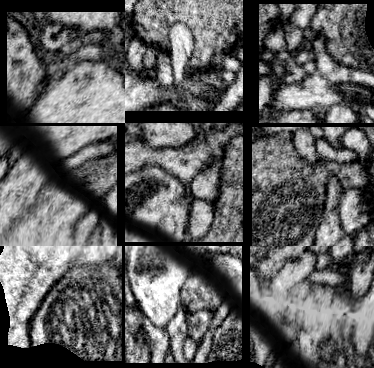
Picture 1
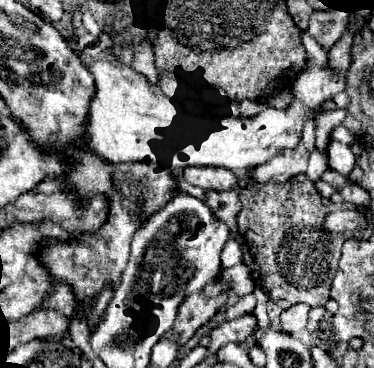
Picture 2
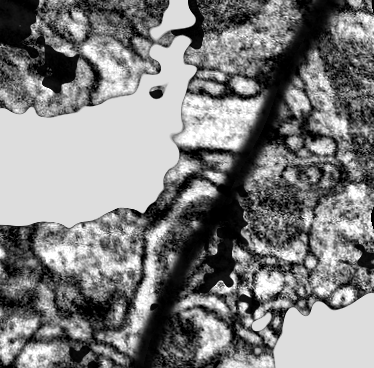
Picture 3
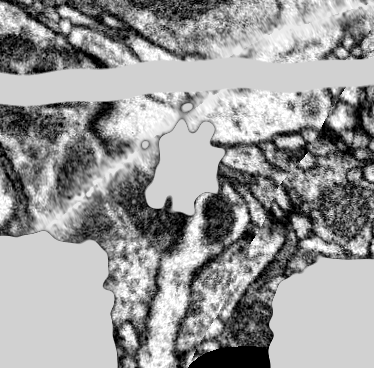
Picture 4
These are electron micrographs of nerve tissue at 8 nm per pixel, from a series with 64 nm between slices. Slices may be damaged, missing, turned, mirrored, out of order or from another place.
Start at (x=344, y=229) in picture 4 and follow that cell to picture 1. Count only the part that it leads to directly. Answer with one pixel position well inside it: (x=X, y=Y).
(x=273, y=210)

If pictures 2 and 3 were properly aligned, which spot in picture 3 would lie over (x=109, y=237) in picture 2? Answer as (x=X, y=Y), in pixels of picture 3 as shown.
(x=116, y=223)

